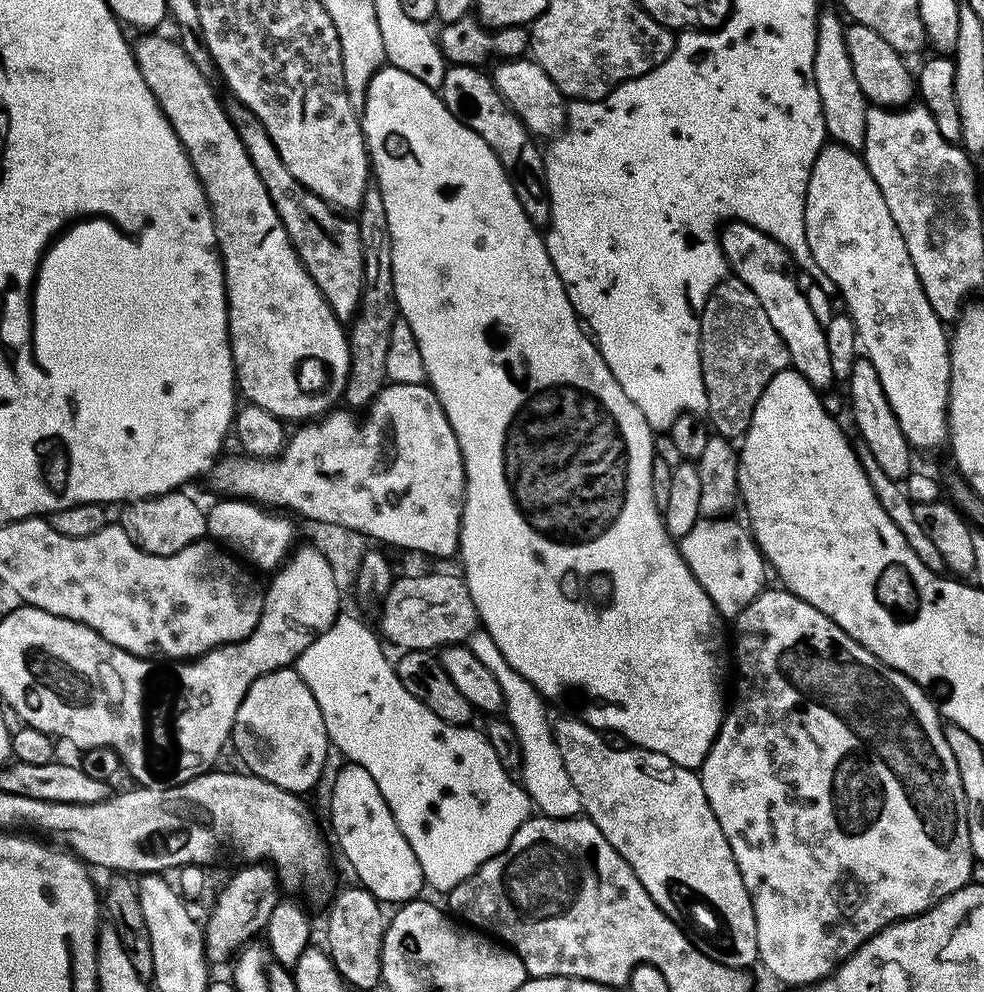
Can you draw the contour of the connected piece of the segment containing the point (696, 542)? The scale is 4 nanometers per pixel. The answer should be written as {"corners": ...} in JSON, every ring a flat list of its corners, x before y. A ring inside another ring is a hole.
{"corners":[[720,518,715,522,701,522,694,525,690,534,679,537,678,547,682,558,687,562,688,568,698,578,702,590,710,594,710,602,719,610,721,616,725,618,735,618,754,602,754,598,765,591,764,572,766,573,766,561,763,554,760,553,760,547,752,539,751,531,743,523,731,524,731,519]]}

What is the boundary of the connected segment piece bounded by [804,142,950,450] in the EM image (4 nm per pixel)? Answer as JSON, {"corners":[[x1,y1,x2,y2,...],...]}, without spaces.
{"corners":[[835,142,825,143,824,147,820,149,818,158,810,170,810,182,806,186,804,221,806,222,806,242,810,246,810,254,814,258,814,262,821,268,821,271,824,271,826,278,830,278,830,282,834,282,839,299,844,299,844,304,848,307,844,307,846,315,852,320,853,326,856,327,859,347,862,349,866,359,874,366,874,370,878,370,878,382,882,386,884,397,890,406,892,417,896,419,896,424,900,427,900,433,907,438,909,445,916,450,919,450,919,448,936,448,940,443,945,443,948,440,950,336,947,331,944,333,944,328,946,328,945,321,940,320,938,314,934,314,934,310,926,298,922,282,914,270,914,262,906,250,906,242,902,238,894,218,890,218,890,210,886,207,886,198,882,198,882,190,878,190,878,182,874,182,874,178,870,178,870,170,859,151]]}

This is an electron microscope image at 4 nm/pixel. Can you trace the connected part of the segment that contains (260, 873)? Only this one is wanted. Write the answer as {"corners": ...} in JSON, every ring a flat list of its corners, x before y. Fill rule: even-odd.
{"corners":[[248,862,233,874,216,898,204,929,204,954,213,965,227,965,245,944,255,941,265,931,278,901,278,876,267,863],[258,935,258,936,256,936],[228,960,228,961,227,961]]}

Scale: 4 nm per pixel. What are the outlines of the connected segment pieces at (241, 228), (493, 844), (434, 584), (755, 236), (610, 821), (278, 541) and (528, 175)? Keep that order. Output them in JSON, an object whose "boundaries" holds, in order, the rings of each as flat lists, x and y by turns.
{"boundaries":[[[158,34,141,35,140,41,135,41,134,51,138,70,142,78,146,78,146,86,150,86,150,94,158,102,158,106,166,114,170,126,174,126,174,134,182,142,198,178,202,182,202,190,208,199,208,205,212,207,212,221,216,227,216,247,220,250,220,263,224,265,224,290,228,298,228,342,232,345,232,366,236,370,236,382,243,399,250,404,262,406,262,410,270,410,280,420,291,422,311,422,335,409,337,402,344,395,344,388,347,385,348,372,351,370,351,350,349,348,349,333,345,325,336,319,332,313,332,308,326,302,324,295,318,290,318,286,310,278,310,274,304,269,304,264,293,248,291,238,284,229,274,205,272,205,270,194,267,193,266,186,263,185,262,178,259,177,258,170,255,169,254,162,251,161,250,154,247,153,246,146,238,136,238,130,233,126,231,118,228,116,222,100,216,97,216,92,212,89,213,83,208,81,198,72,198,67,187,57,183,46,175,39,167,40,164,36,154,36]],[[341,614,321,636,317,636,314,642,310,642,310,646,306,646,306,650,296,660,294,667,302,682,310,686,310,694,314,694,314,702,318,702,318,710,322,710,331,747,335,751,337,748,345,756,343,758,345,761,362,766,362,770,367,770,370,778,374,778,378,790,382,790,382,798,386,798,386,806,390,806,390,814,394,814,394,822,398,822,398,830,402,830,406,842,410,842,410,850,414,850,414,858,418,858,418,866,422,866,425,885,429,889,437,888,440,894,447,894,451,888,475,874,487,860,506,850,510,838,514,838,516,831,530,819,528,794,513,777,506,774,506,770,502,770,502,762,498,762,498,754,494,754,494,746,490,746,488,737,483,731,475,732,472,726,446,723,429,708,422,706,422,702,418,702,418,698,414,698,414,694,406,690,406,686,402,686,393,661,391,659,388,661,384,657,383,650,380,649,381,637,373,629,372,632,358,617]],[[459,575,456,576,404,576,393,579,382,599,380,608,380,628,378,632,385,641,397,644,400,650,410,652,432,652,448,647,449,644,462,644,478,631,480,615,476,612,474,598]],[[739,222,729,223,723,229,720,246,735,279,746,282,746,286,754,290,758,302,762,302,762,310,766,310,766,318,770,318,770,326,774,326,774,330,778,330,778,338,786,342,789,365,798,374,802,374,802,378,806,378,806,382,810,382,814,389,825,390,824,388,833,386,825,327,814,318,805,289,796,285,796,280,788,269,790,257,786,249,765,232,759,232,754,226]],[[579,718,573,720,556,720,554,724,556,741,558,748,562,750,562,762,566,762,566,774,570,774,570,782,574,782,574,787,578,789,578,798,583,815,602,830,606,842,622,854,624,861,632,867,638,882,646,886,646,894,654,898,654,902,665,912,669,918,678,925,682,931,694,942,702,954,714,958,714,962,722,962,722,966,734,966,735,968,751,969,752,963,755,965,760,959,758,950,758,926,756,925,756,915,750,894,742,882,742,874,738,870,738,862,734,862,734,850,730,850,730,842,726,842,726,834,722,834,722,826,718,826,718,818,714,818,714,810,710,810,710,802,706,802,706,790,702,790,702,782,699,775,691,768,683,768,677,764,672,764,670,758,666,758,657,752,647,752,645,748,627,746,624,750,614,750,611,743,597,729,585,724]],[[239,498,217,500,220,501,212,509,209,507,206,512,208,517,207,535,215,543,225,546,229,553,243,558,249,565,257,564,258,567,269,568,269,570,279,568,294,548,292,539,296,536,296,528,287,520,289,517,277,514,267,507,253,504,251,500]],[[466,64,451,65,444,75,438,95,450,110,450,114,458,118,458,122,474,130,474,134,478,134,478,138,482,138,482,142,486,142,486,146,494,150,498,162,502,162,516,185,516,197,522,210,528,215,528,221,537,226,547,225,552,218,552,203,548,197,541,145,536,145,539,144,537,137,528,131,518,114,510,110,502,94,498,94,489,73,480,71,484,70]]]}

